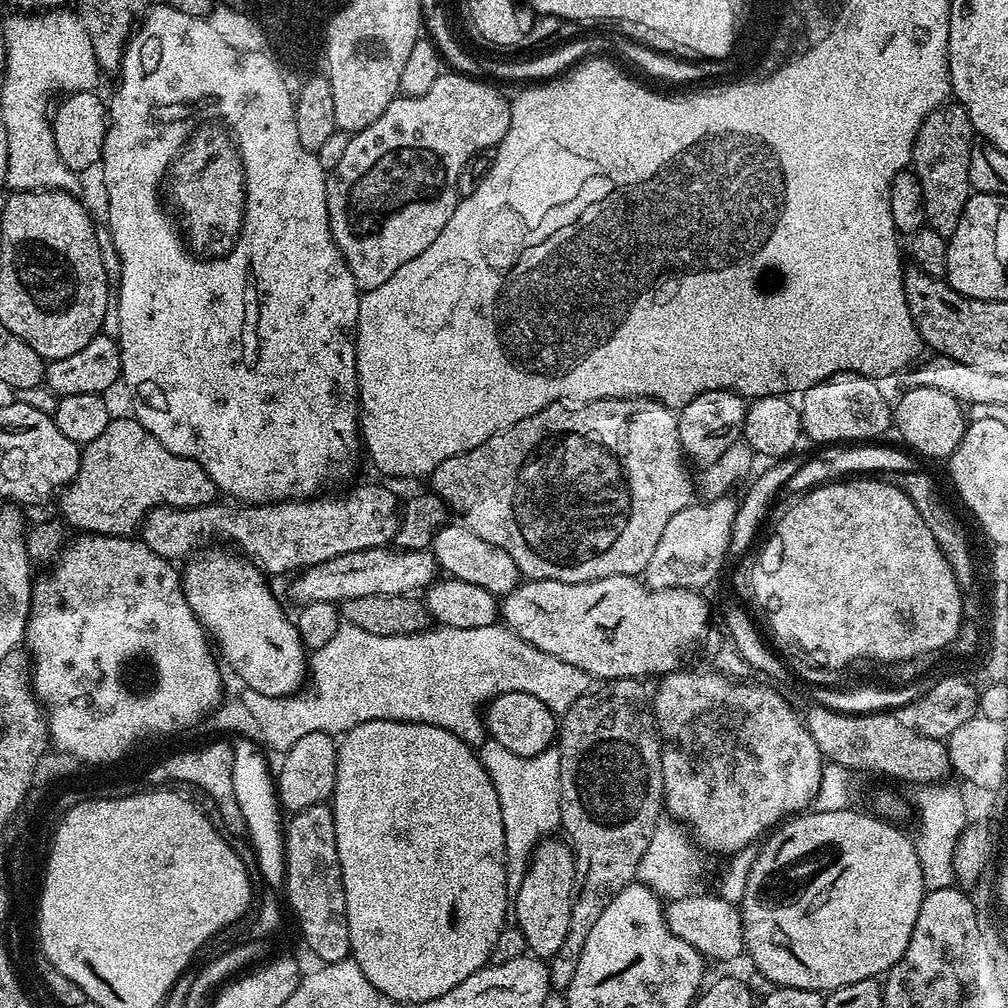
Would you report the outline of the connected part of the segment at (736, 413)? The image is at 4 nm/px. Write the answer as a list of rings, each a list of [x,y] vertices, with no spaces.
[[[727,388],[703,392],[686,402],[686,406],[679,409],[676,417],[678,442],[685,457],[701,469],[718,462],[718,458],[722,458],[722,454],[741,439],[747,413],[748,404],[745,397],[739,392],[730,392]]]

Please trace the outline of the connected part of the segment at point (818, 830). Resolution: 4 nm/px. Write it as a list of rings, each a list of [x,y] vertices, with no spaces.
[[[849,806],[843,808],[842,810],[826,810],[825,812],[808,810],[803,814],[797,814],[783,821],[783,823],[781,823],[779,827],[777,827],[775,831],[773,831],[771,835],[769,835],[767,839],[763,841],[765,844],[762,845],[763,843],[761,843],[759,845],[759,848],[761,847],[760,853],[757,851],[752,857],[750,874],[746,878],[746,890],[744,891],[743,898],[740,899],[738,907],[740,909],[740,917],[744,922],[744,947],[747,955],[749,957],[752,955],[752,960],[754,963],[756,963],[757,970],[769,980],[769,985],[779,986],[782,988],[805,988],[806,990],[814,990],[815,992],[823,992],[827,994],[833,992],[833,990],[835,990],[835,988],[838,986],[850,986],[850,982],[862,982],[863,980],[875,980],[883,977],[898,962],[898,958],[902,958],[902,954],[906,954],[906,946],[910,942],[910,934],[914,934],[914,922],[918,922],[918,910],[922,906],[922,902],[924,901],[924,893],[926,891],[924,886],[924,871],[922,870],[920,859],[916,853],[916,845],[913,837],[911,835],[908,837],[902,829],[896,828],[900,826],[897,826],[895,823],[889,822],[887,819],[881,818],[876,814],[867,816],[867,814],[864,812],[855,812],[854,809],[855,807]]]

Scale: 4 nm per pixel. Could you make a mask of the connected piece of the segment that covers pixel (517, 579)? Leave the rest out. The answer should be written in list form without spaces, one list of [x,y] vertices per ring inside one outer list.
[[[449,522],[440,528],[431,542],[430,551],[434,554],[441,573],[453,580],[482,586],[482,590],[490,590],[498,598],[507,596],[522,582],[518,566],[514,566],[514,558],[510,558],[502,546],[494,546],[494,542],[478,538],[478,534],[464,527],[463,523]]]

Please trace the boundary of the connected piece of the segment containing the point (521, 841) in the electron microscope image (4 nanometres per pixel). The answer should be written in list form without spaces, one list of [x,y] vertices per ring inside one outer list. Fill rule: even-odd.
[[[488,738],[479,745],[478,755],[494,782],[494,790],[498,790],[502,830],[506,834],[506,886],[509,897],[515,898],[522,886],[522,878],[528,873],[532,849],[540,843],[542,834],[552,834],[560,828],[560,750],[553,746],[537,756],[519,756],[510,754],[506,746]]]

